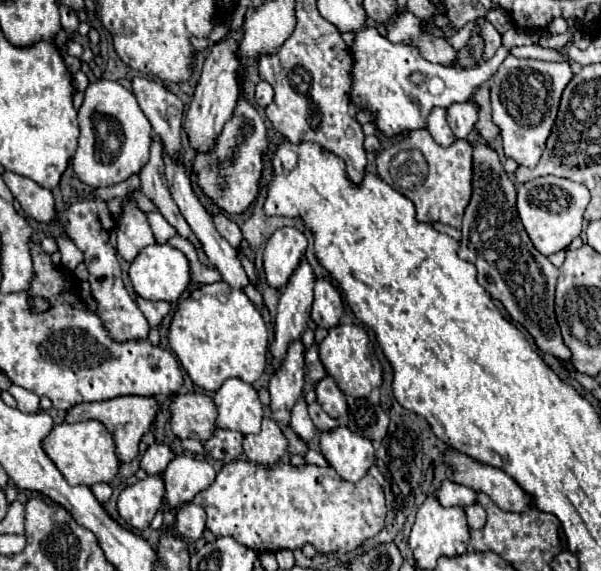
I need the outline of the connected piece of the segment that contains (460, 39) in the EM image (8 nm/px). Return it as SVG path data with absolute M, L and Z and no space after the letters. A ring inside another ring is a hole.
M467 23L463 28L462 31L457 31L454 34L454 49L459 52L463 47L466 46L467 42L471 38L473 29L473 24ZM462 46L462 48L461 48Z

